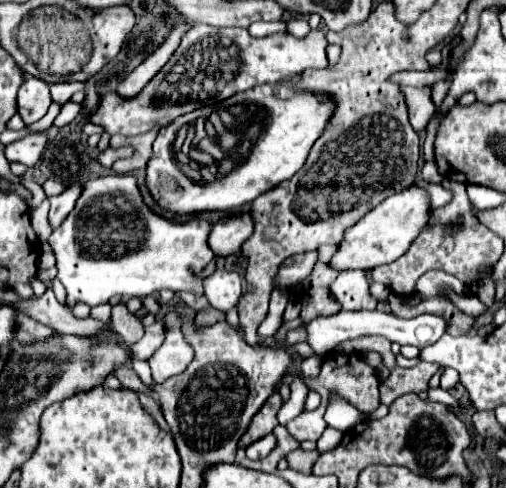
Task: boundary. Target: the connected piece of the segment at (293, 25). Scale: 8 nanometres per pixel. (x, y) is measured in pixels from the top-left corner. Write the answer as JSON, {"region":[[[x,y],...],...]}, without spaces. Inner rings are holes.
{"region":[[[290,18],[286,20],[286,28],[290,34],[294,34],[296,38],[302,38],[310,32],[310,26],[308,26],[307,20],[302,20],[302,18]]]}

